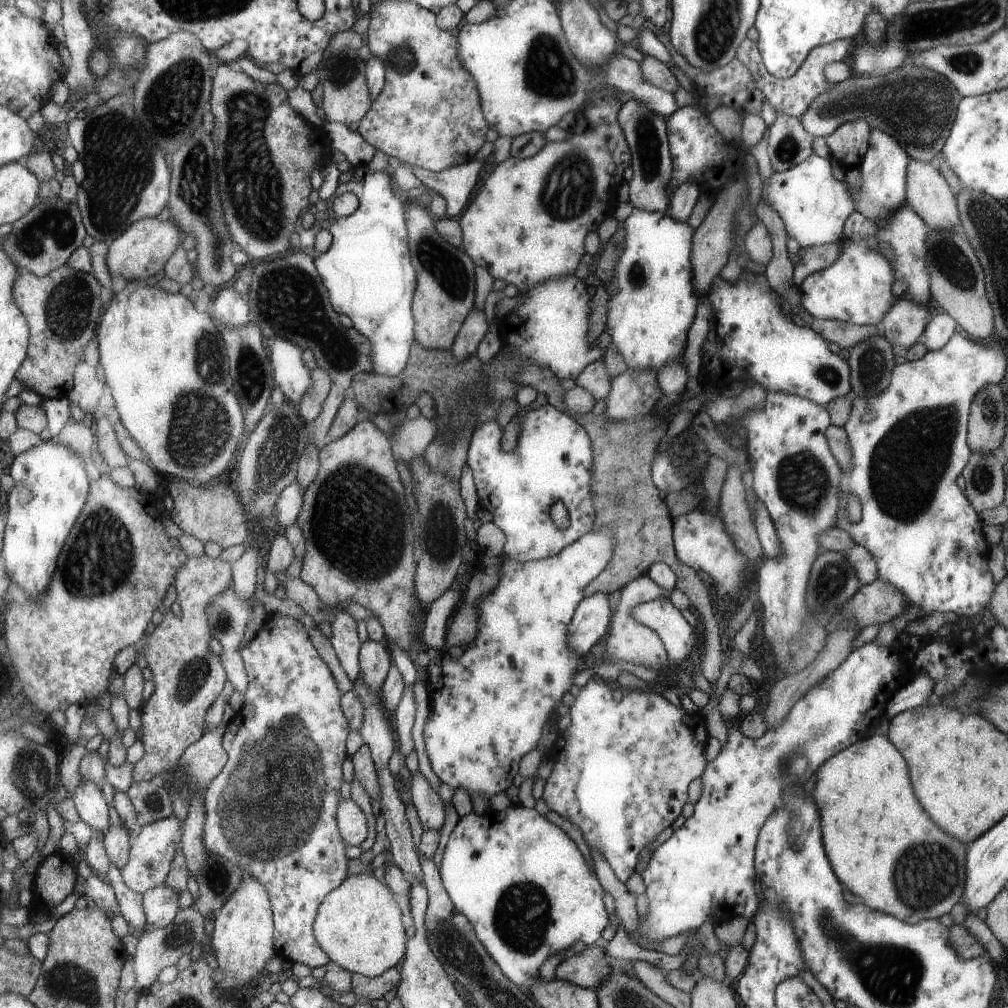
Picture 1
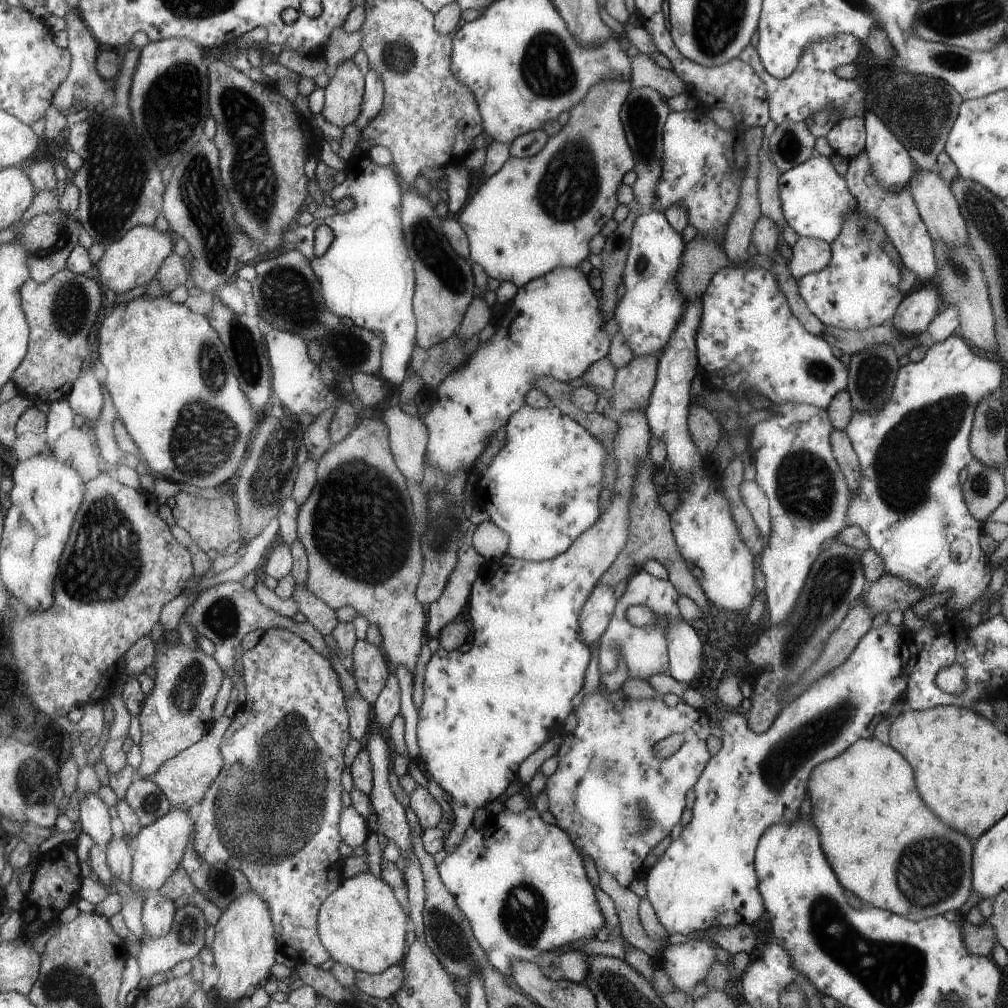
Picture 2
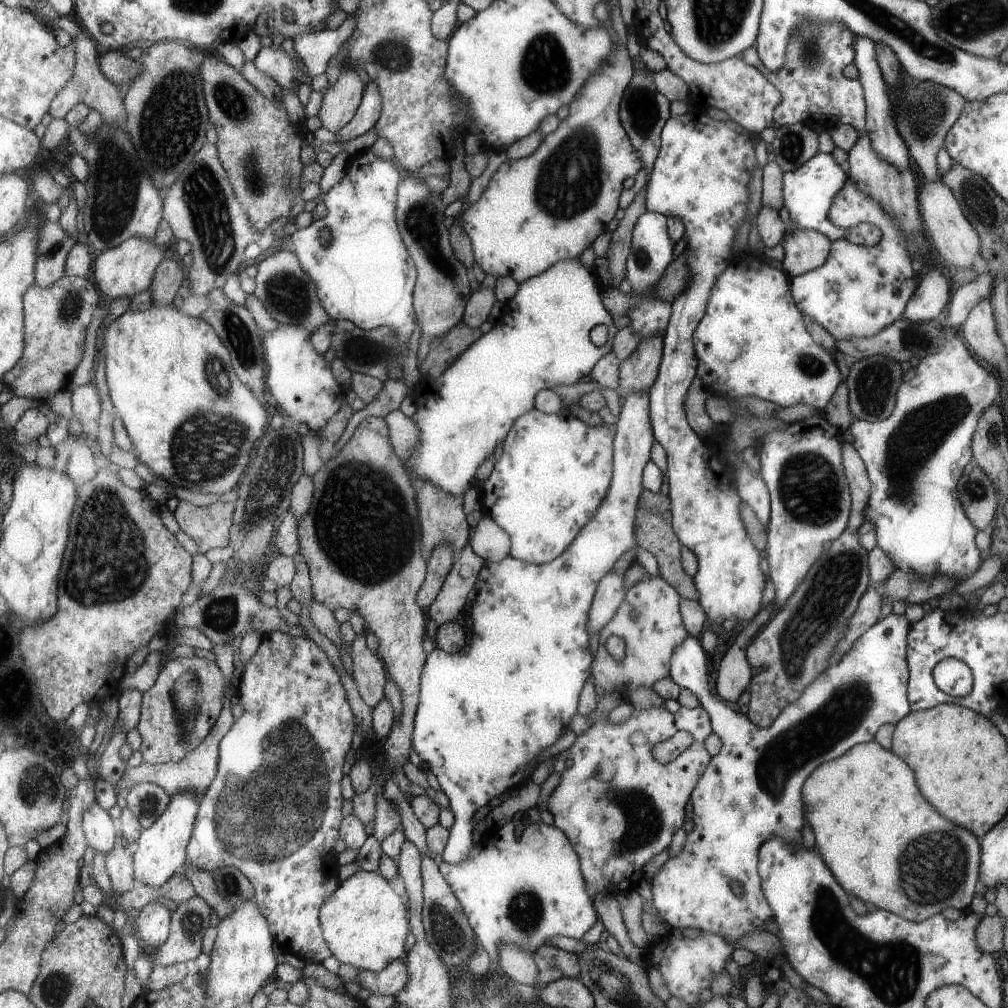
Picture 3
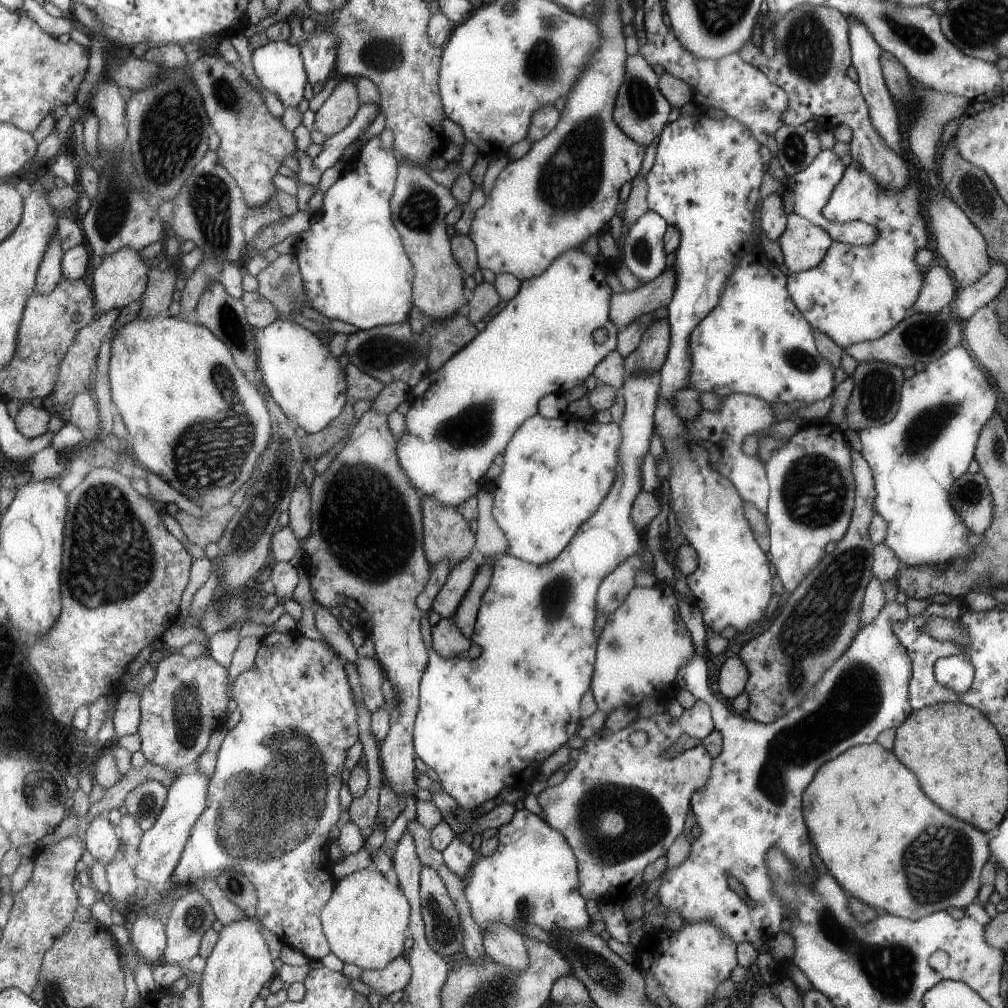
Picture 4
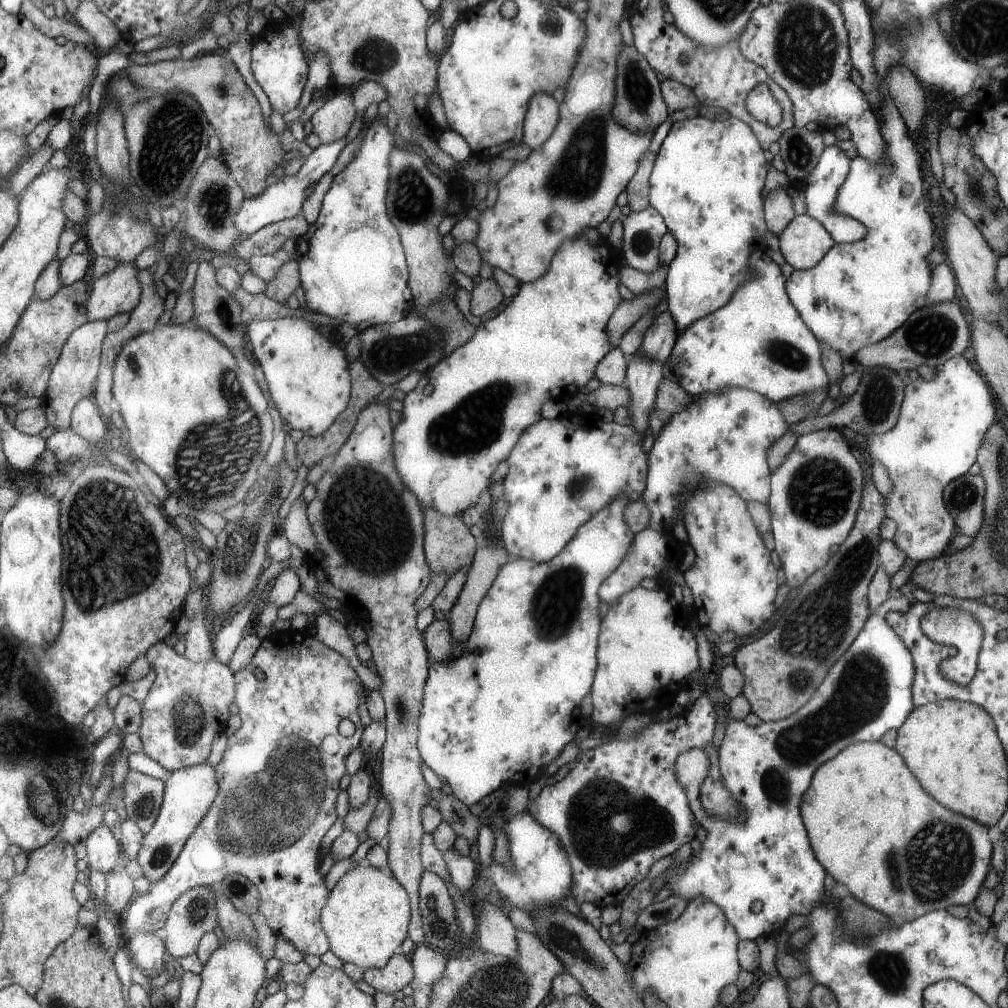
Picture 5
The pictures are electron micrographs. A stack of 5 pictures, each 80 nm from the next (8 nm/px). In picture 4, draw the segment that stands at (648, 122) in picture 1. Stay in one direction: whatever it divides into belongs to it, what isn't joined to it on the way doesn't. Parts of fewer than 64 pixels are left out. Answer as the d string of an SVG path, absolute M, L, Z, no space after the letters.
M635 53L627 55L624 62L624 73L620 82L613 117L617 125L636 143L647 147L653 139L658 138L659 133L667 124L668 112L671 112L671 105L659 90L659 74L655 74L655 66Z

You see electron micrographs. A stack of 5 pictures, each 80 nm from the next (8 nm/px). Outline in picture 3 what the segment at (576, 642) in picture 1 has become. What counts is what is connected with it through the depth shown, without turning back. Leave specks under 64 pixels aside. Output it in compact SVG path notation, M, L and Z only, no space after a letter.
M607 573L598 582L598 588L588 614L587 631L591 634L599 632L600 628L617 612L619 604L625 598L625 594L623 574Z

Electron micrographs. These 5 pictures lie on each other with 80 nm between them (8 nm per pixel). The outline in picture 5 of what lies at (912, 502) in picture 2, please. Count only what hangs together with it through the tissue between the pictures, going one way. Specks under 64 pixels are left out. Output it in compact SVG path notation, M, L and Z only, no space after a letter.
M963 355L949 357L934 369L933 380L925 382L919 377L904 386L896 425L882 435L867 437L865 451L872 464L879 462L885 468L891 480L889 496L883 497L886 517L896 522L891 540L912 563L950 551L948 542L956 524L946 509L943 489L977 461L984 435L995 420L988 384L963 360Z

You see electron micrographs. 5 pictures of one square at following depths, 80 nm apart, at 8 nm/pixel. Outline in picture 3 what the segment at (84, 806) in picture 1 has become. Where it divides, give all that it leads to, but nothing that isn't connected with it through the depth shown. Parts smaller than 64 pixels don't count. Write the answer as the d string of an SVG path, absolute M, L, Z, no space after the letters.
M96 802L84 816L84 829L90 846L95 851L109 854L115 848L117 830L108 810Z

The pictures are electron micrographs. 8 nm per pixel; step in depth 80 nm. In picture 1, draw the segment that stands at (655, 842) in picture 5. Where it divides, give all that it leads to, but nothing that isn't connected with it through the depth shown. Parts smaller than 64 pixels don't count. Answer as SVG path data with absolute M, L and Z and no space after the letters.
M598 678L588 680L583 687L574 689L573 695L566 701L570 707L568 714L571 717L571 723L564 731L557 732L558 736L556 740L546 754L548 758L552 759L553 767L549 776L544 780L542 799L548 806L548 810L553 810L553 812L559 814L561 818L568 820L573 826L579 829L588 848L598 851L603 857L603 860L608 862L617 880L620 880L624 884L625 880L631 876L631 872L633 872L633 868L635 868L635 864L637 864L637 854L643 850L643 846L649 844L649 842L653 842L655 836L657 836L663 828L667 828L667 826L681 814L681 808L683 808L683 804L687 802L687 786L689 786L689 782L695 780L697 776L702 776L701 770L706 768L707 762L705 761L703 744L705 744L705 739L708 737L708 734L705 721L699 712L688 713L682 707L677 707L669 703L663 695L658 695L653 692L649 694L640 692L639 694L639 692L625 690L623 691L621 700L615 702L613 697L611 697L611 688L609 688L609 686L609 684Z

